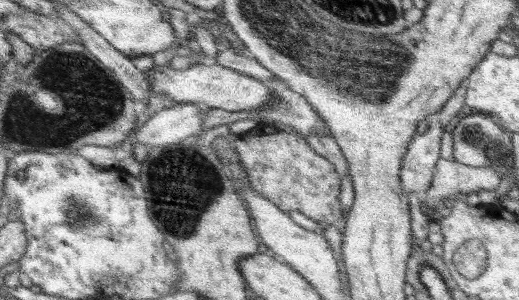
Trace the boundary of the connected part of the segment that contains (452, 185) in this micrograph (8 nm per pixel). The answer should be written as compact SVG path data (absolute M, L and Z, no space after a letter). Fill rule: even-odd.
M440 158L431 185L421 195L426 214L437 218L442 214L441 202L458 193L473 193L480 189L495 190L501 186L501 175L491 167L471 167Z

